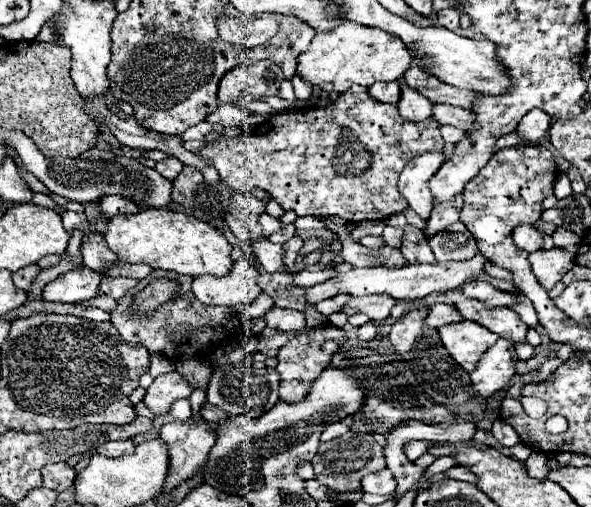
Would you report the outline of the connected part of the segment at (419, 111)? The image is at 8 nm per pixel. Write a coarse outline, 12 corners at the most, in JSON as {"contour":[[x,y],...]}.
{"contour":[[400,82],[400,116],[424,120],[432,114],[432,102]]}

